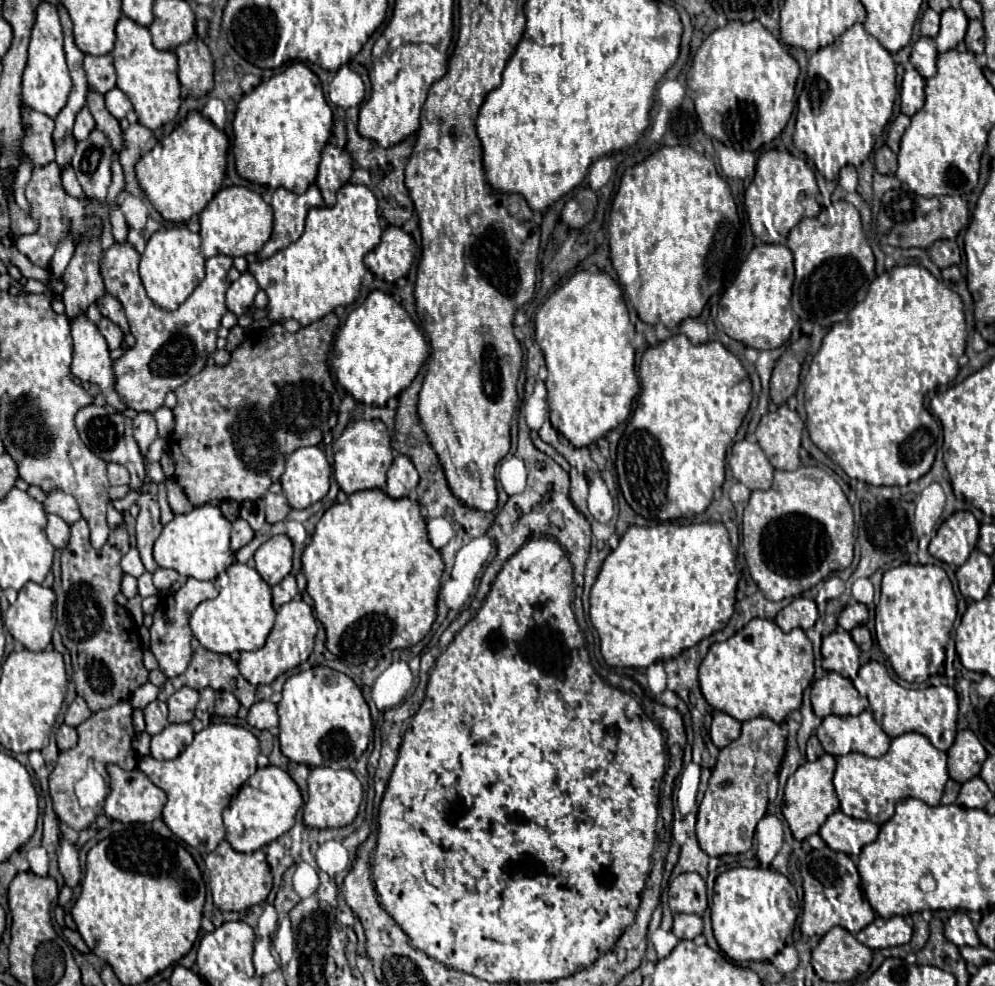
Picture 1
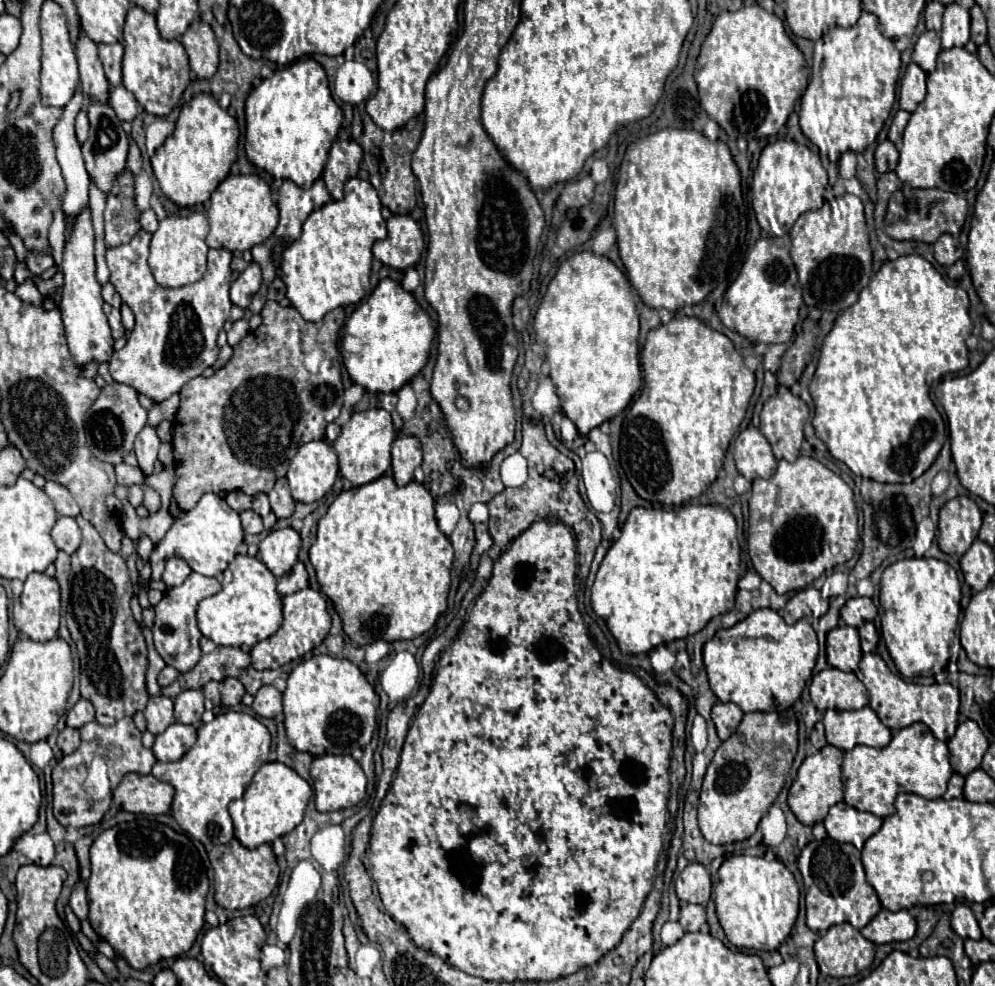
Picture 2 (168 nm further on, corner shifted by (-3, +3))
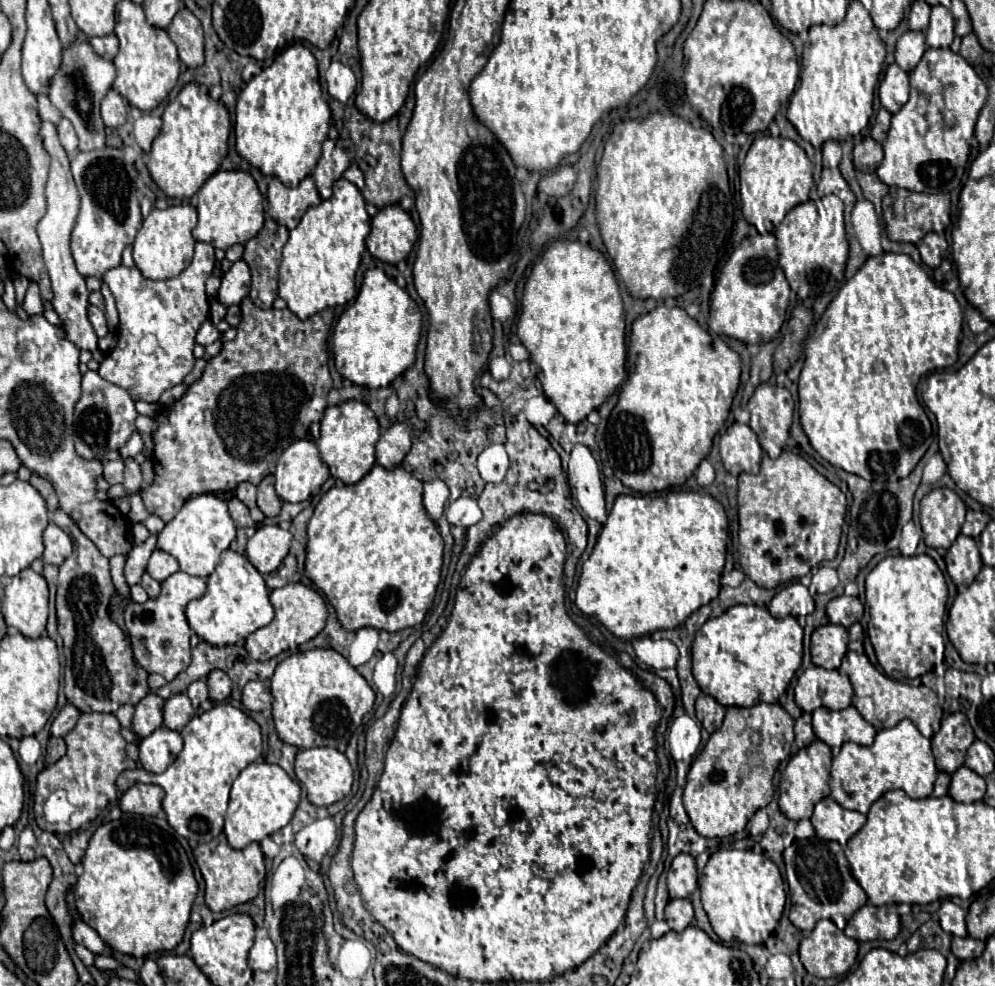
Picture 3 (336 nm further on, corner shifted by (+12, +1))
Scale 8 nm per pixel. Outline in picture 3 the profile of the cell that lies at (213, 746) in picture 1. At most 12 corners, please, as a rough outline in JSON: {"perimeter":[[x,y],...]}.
{"perimeter":[[221,703],[195,715],[183,751],[155,775],[187,841],[223,831],[233,779],[261,755],[261,729]]}

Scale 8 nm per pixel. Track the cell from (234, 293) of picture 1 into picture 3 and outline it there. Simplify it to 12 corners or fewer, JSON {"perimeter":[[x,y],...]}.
{"perimeter":[[235,261],[221,279],[217,299],[225,307],[249,295],[247,263]]}

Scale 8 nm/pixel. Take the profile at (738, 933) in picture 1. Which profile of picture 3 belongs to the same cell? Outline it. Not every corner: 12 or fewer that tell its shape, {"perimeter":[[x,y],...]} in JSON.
{"perimeter":[[715,851],[699,875],[723,943],[765,943],[785,907],[767,855]]}

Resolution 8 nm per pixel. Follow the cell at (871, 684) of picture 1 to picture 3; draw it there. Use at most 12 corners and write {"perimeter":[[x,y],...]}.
{"perimeter":[[849,651],[853,705],[875,729],[911,719],[929,739],[943,711],[933,689],[879,673]]}

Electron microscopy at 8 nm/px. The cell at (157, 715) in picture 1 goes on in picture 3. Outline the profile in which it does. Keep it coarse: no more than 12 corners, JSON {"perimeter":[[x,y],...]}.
{"perimeter":[[147,693],[133,715],[137,737],[163,725],[163,699]]}

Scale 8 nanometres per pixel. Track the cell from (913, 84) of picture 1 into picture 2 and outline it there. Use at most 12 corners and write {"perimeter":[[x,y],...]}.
{"perimeter":[[910,63],[900,81],[900,107],[912,113],[926,97],[926,73]]}

